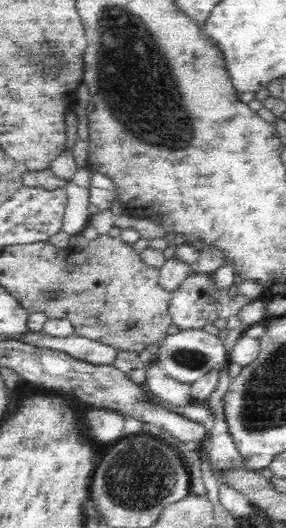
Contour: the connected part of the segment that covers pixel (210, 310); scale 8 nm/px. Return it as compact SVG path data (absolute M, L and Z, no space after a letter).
M191 273L176 290L171 294L167 313L170 315L171 324L180 330L203 329L206 324L214 323L219 318L230 318L246 303L252 301L241 293L230 297L226 288L218 289L211 274Z

